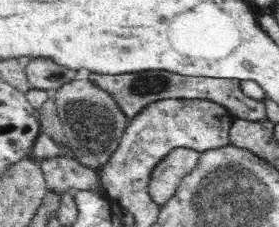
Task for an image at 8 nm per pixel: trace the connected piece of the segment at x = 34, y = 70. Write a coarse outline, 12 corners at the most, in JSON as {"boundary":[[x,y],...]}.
{"boundary":[[48,57],[26,66],[29,87],[50,92],[75,81],[76,70]]}

